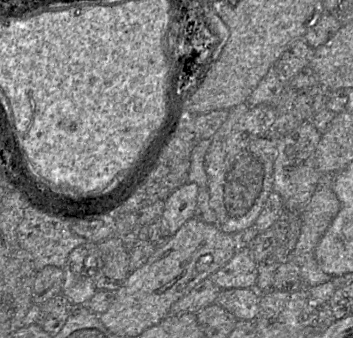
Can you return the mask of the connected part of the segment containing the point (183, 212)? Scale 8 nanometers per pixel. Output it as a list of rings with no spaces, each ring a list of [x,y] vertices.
[[[187,182],[176,189],[166,200],[162,219],[174,234],[195,215],[199,186]]]

